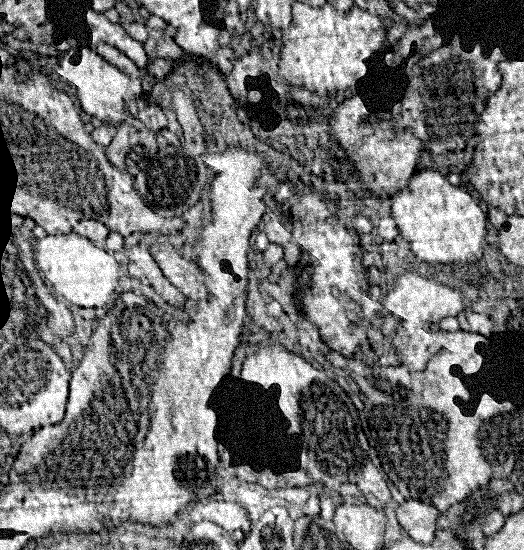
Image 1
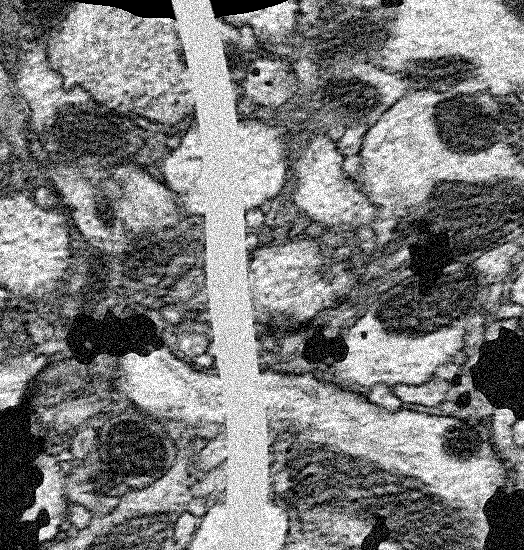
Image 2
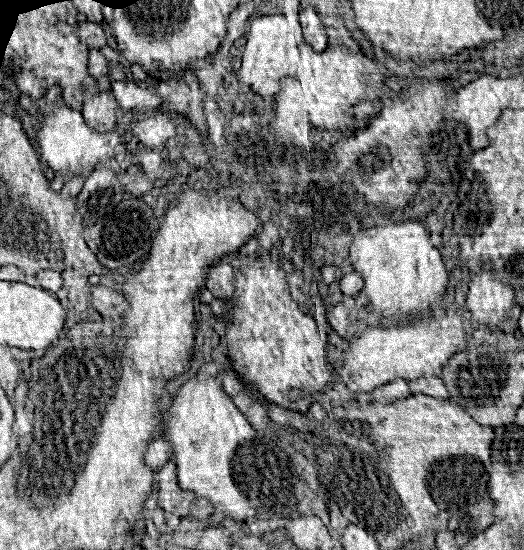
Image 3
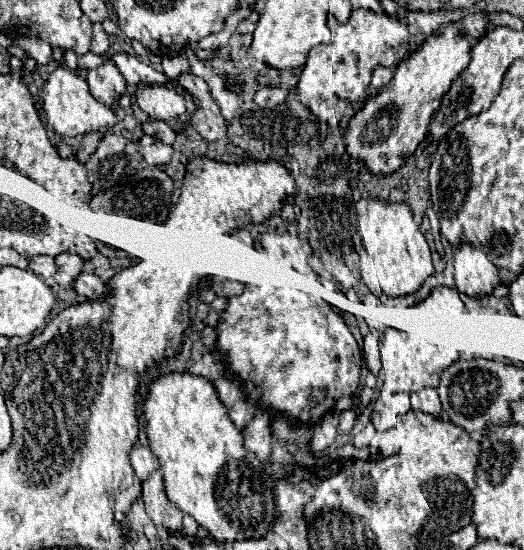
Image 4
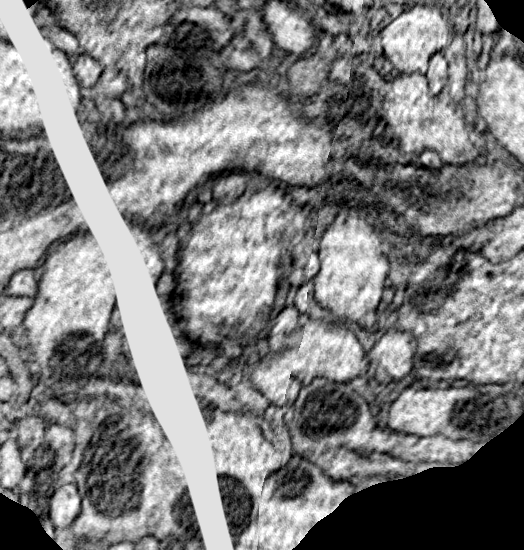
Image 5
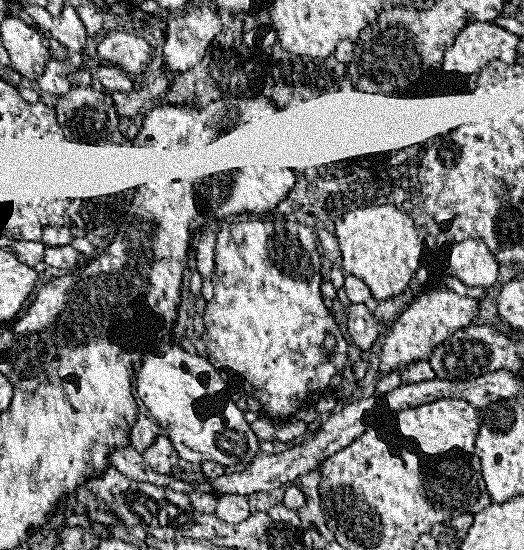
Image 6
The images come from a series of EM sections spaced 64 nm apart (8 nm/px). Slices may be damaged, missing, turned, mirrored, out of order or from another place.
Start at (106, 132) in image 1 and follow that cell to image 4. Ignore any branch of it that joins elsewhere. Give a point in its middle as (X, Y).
(89, 142)

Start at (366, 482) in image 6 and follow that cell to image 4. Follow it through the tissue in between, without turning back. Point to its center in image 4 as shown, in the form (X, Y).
(387, 530)

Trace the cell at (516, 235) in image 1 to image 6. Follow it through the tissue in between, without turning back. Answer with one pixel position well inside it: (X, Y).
(472, 261)

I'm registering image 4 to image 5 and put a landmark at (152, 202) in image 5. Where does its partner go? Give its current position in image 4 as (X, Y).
(159, 330)

